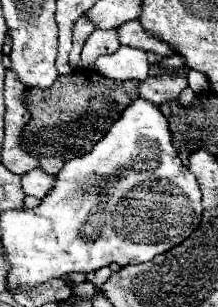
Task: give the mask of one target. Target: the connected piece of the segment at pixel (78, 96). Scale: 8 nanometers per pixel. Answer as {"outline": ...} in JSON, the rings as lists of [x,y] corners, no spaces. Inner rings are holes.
{"outline":[[[77,70],[59,76],[51,88],[31,88],[25,104],[33,118],[23,132],[23,148],[37,156],[41,170],[57,174],[65,162],[87,154],[121,116],[121,112],[137,98],[139,80],[109,80],[95,70]]]}

